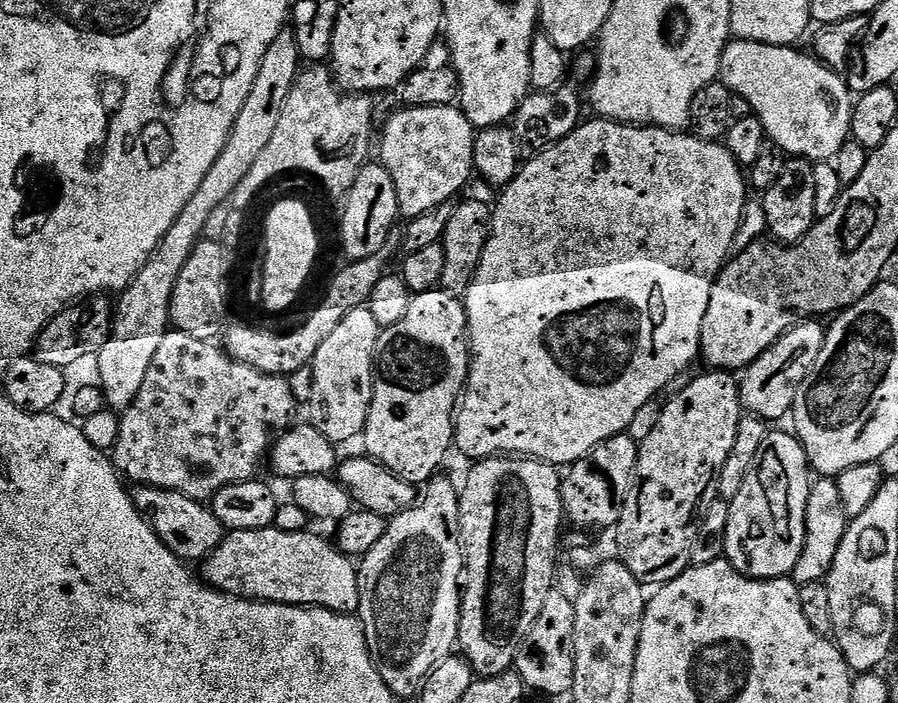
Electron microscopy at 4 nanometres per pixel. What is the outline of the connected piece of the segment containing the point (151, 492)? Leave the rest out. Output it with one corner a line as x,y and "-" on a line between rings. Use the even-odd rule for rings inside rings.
140,486
135,489
136,508
153,530
160,536
161,542
180,560
185,562
203,562
217,546
224,541
226,529
220,524
211,507
201,501
192,500
177,492
165,488

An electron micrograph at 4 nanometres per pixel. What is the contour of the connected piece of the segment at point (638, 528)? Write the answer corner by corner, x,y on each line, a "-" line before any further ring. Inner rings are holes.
708,370
705,373
705,376
700,376
697,380
690,381
665,408
661,407
659,409
653,432
649,437
644,438
639,445
639,456
635,471
635,479
638,483
635,485
634,494
630,495
625,502
620,522
615,526
617,530
615,551
618,553
618,558
630,570
630,574
634,574
634,578
638,578
640,583
645,586
669,584
674,578
678,578
678,574
685,572
692,564
692,545
698,535
697,525
695,523
692,525
692,519
696,516
696,507
699,506
700,499
707,494
708,487
711,484
713,487
714,481
719,477
722,466
726,462
726,458
730,458
741,419
745,415
744,405
740,403
740,386
737,377
732,377
735,375
728,370

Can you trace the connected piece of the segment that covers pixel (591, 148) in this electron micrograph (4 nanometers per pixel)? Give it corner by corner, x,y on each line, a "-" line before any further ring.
591,118
591,119
592,119
592,120
588,120
588,119
585,119
585,120
584,120
584,121
583,121
583,123
581,123
581,125
580,125
580,127
579,127
579,128
575,128
575,129
574,129
574,130
573,130
573,131
572,131
572,132
571,132
571,133
570,133
570,134
569,134
569,136
567,136
567,137
566,137
566,138
562,138
562,139
561,139
561,140
559,140
559,142
558,142
558,143
557,143
557,144
550,144
550,145
548,145
548,147
547,147
547,148
545,148
545,149
544,149
544,151
543,151
543,152
538,152
538,153
535,153
535,155
533,155
533,156
532,156
532,157
531,157
531,159
529,159
529,160
532,160
532,159
533,159
533,160
532,160
532,161
530,161
530,162
529,162
529,164
528,164
528,161
527,161
527,163
525,163
525,164
524,164
524,165
523,165
523,167
521,167
521,169
520,169
520,171
519,171
519,172
517,172
517,173
516,173
516,178
515,178
515,179
514,179
514,180
511,180
511,182
509,182
509,183
508,183
508,185
506,185
506,187
505,187
505,188
504,188
504,189
503,189
503,191
501,191
501,192
500,192
500,193
499,193
499,196
500,196
500,195
501,195
501,196
500,196
500,201
498,201
498,202
497,202
497,204
494,204
494,211
493,211
493,214
492,214
492,227
491,227
491,229
490,229
490,231
489,231
489,234
488,234
488,241
487,241
487,242
486,242
486,246
485,246
485,247
484,247
484,249
483,249
483,250
482,250
482,258
481,258
481,259
480,259
480,264
479,264
479,265
478,265
478,266
477,266
477,267
476,267
476,270
475,270
475,272
473,272
473,274
472,274
472,278
471,278
471,280
469,280
469,281
468,281
468,283
467,283
467,285
466,285
466,291
465,291
465,292
464,292
464,293
463,293
463,296
462,296
462,299
463,299
463,302
464,302
464,309
465,309
465,310
466,310
466,318
467,318
467,319
468,319
468,342
469,342
469,345
470,345
470,363
469,363
469,366
468,366
468,382
467,382
467,384
465,384
465,385
464,385
464,391
463,391
463,393
462,393
462,403
461,403
461,404
460,404
460,405
459,405
459,408
458,408
458,411
457,411
457,413
456,413
456,415
455,415
455,417
454,417
454,448
455,448
455,451
456,451
456,452
457,452
457,453
458,453
458,452
459,452
459,451
460,451
460,452
461,452
461,454
462,454
462,455
464,455
464,456
469,456
469,458
470,458
470,459
469,459
469,461
472,461
472,462
479,462
479,461
481,461
481,460
487,460
487,459
488,459
488,457
490,457
490,456
499,456
499,455
501,455
501,454
515,454
515,455
518,455
518,456
522,456
522,457
525,457
525,458
531,458
531,459
533,459
533,460
544,460
544,461
545,461
545,462
546,462
546,463
547,463
547,464
555,464
555,465
557,465
557,466
563,466
563,464
566,464
566,465
565,465
565,466
572,466
572,465
574,465
574,463
576,463
576,462
577,462
577,461
583,461
583,460
584,460
584,459
585,459
585,458
587,458
587,457
589,457
589,456
590,456
590,455
591,455
591,453
592,453
592,452
593,452
593,451
594,451
594,450
595,450
595,448
596,448
596,447
597,447
597,446
599,446
599,445
600,445
600,444
602,444
602,443
604,443
604,442
606,442
606,441
607,441
607,440
608,440
608,439
612,439
612,438
614,438
614,437
615,437
615,436
616,436
616,435
618,435
618,434
620,434
620,433
627,433
627,432
628,432
628,431
629,431
629,429
631,429
631,428
632,428
632,427
630,427
630,426
631,426
631,424
632,424
632,423
634,423
634,424
636,424
636,423
637,423
637,420
638,420
638,417
639,417
639,416
640,416
640,411
641,411
641,410
642,410
642,406
646,406
646,405
647,405
647,404
650,404
650,403
653,403
653,401
655,401
655,400
656,400
656,399
657,399
657,398
656,398
656,397
655,397
655,396
656,396
656,395
658,395
658,394
659,394
659,392
660,392
660,391
662,391
662,390
663,390
663,388
664,388
664,387
666,387
666,386
667,386
667,384
668,384
668,383
670,383
670,382
671,382
671,380
672,380
672,379
674,379
674,378
675,378
675,376
676,376
676,375
678,375
678,374
679,374
679,372
684,372
684,371
686,371
686,370
687,370
687,368
688,368
688,367
690,367
690,366
691,366
691,364
692,364
692,363
694,363
694,362
695,362
695,360
698,360
698,357
699,357
699,356
700,356
700,339
701,339
701,338
702,338
702,322
703,322
703,321
704,321
704,319
705,319
705,318
706,318
706,310
707,310
707,309
708,309
708,307
709,307
709,306
710,306
710,294
711,294
711,293
712,293
712,288
713,288
713,287
714,287
714,286
715,286
715,284
716,284
716,277
717,277
717,276
719,276
719,275
720,275
720,269
721,269
721,268
723,268
723,267
724,267
724,265
725,265
725,263
726,263
726,261
727,261
727,260
728,260
728,259
729,259
729,256
730,256
730,253
731,253
731,252
732,252
732,251
733,251
733,248
732,248
732,243
734,243
734,242
735,242
735,243
737,243
737,240
738,240
738,237
739,237
739,235
740,235
740,225
741,225
741,224
743,224
743,222
744,222
744,209
745,209
745,208
747,208
747,207
748,207
748,205
749,205
749,203
750,203
750,197
748,197
748,192
749,192
749,193
750,193
750,184
749,184
749,181
748,181
748,180
747,180
747,179
746,179
746,172
745,172
745,169
744,169
744,168
743,168
743,167
742,167
742,165
740,165
740,164
739,164
739,163
738,163
738,162
737,162
737,160
735,160
735,159
734,159
734,157
733,157
733,156
732,156
732,155
730,155
730,154
729,154
729,152
728,152
728,149
727,149
727,147
725,147
725,145
724,145
724,144
723,144
723,143
720,143
720,142
717,142
717,141
715,141
715,140
703,140
703,139
702,139
702,138
701,138
701,136
698,136
698,135
695,135
695,134
689,134
689,133
688,133
688,132
687,132
687,131
684,131
684,130
673,130
673,129
671,129
671,128
654,128
654,127
651,127
651,126
641,126
641,125
638,125
638,124
620,124
620,123
618,123
618,121
617,121
617,120
606,120
606,119
603,119
603,118

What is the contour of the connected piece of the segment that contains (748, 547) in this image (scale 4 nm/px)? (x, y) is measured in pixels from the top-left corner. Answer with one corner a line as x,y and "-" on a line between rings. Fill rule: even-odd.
769,431
765,435
762,451
752,471
745,478
742,490
738,490
738,494
728,505
728,525
724,531
724,556
728,563
734,566
734,570
738,570
744,576
749,576
752,580
782,580
791,577
794,566
798,566
798,558
804,549
804,539
806,538
806,506
808,505
808,495
810,494
814,480
810,475
810,465
806,450
801,446
799,439
791,431
788,432

